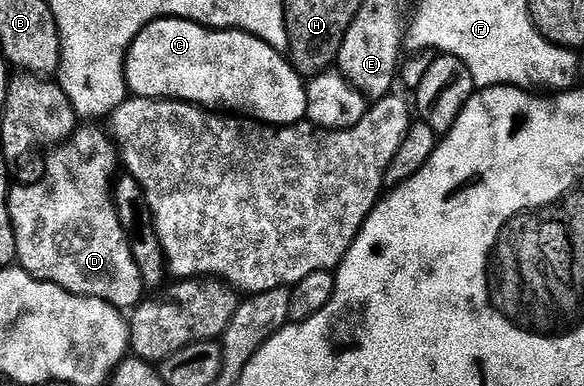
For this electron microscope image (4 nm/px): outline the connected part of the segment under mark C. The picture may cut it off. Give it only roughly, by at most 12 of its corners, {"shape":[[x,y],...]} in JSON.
{"shape":[[147,24],[136,98],[296,126],[305,81],[248,32]]}

